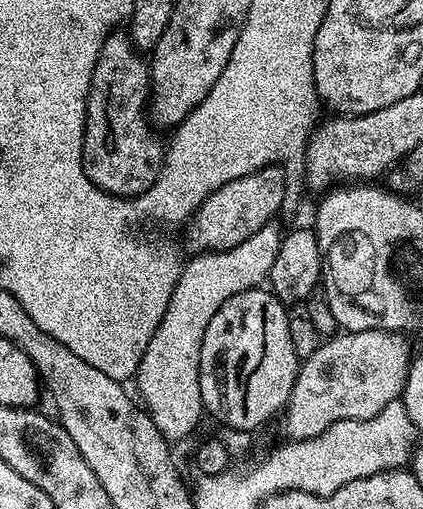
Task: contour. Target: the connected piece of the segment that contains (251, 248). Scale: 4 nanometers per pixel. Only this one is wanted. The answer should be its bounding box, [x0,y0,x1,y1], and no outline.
[135,225,283,418]

